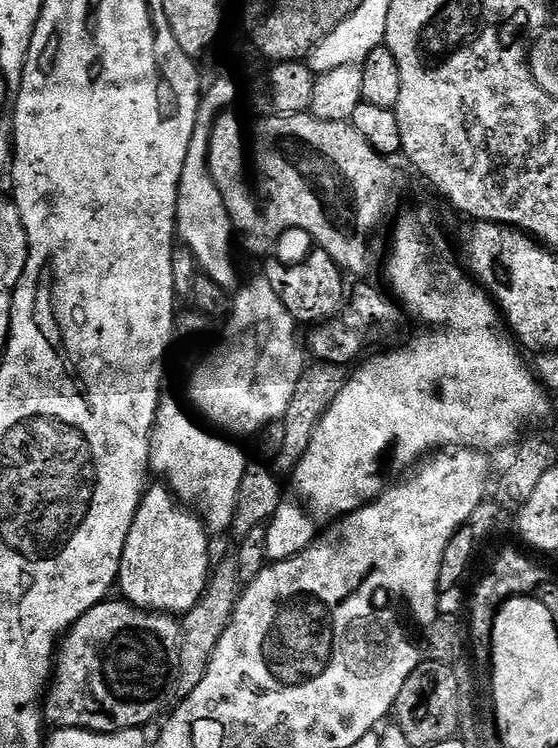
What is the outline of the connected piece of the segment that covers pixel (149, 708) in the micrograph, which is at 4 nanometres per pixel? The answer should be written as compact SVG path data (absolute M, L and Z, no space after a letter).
M105 599L103 604L86 610L58 645L54 675L42 705L44 719L53 729L120 732L123 728L144 728L168 703L173 703L176 677L180 675L179 623L171 615L146 612L123 599L112 599Z

